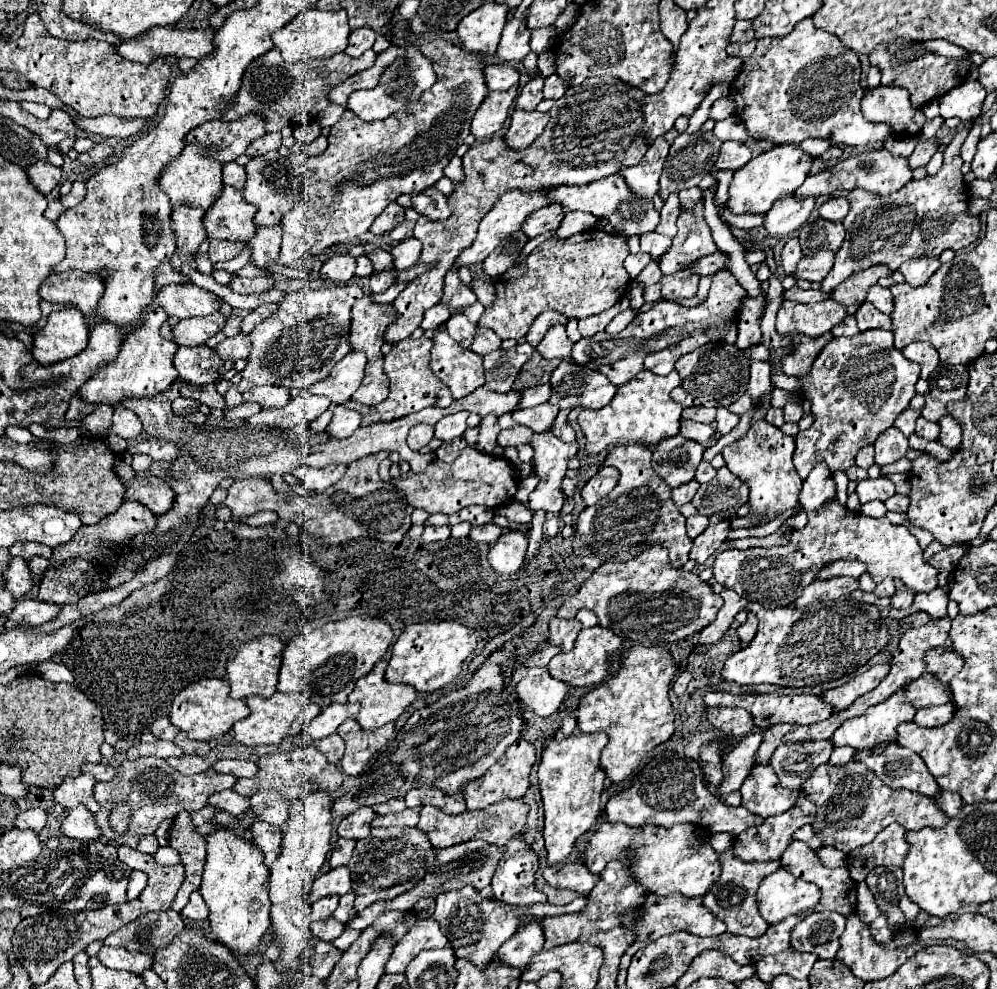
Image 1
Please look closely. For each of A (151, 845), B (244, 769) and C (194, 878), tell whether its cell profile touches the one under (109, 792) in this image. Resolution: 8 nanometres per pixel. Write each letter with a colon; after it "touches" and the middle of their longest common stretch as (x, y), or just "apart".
A: touches (142, 838)
B: touches (224, 773)
C: touches (182, 810)

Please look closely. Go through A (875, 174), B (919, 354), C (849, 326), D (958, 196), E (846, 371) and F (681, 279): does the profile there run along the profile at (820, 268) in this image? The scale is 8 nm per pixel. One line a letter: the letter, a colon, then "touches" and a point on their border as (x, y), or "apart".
A: apart
B: apart
C: apart
D: touches (830, 268)
E: apart
F: apart

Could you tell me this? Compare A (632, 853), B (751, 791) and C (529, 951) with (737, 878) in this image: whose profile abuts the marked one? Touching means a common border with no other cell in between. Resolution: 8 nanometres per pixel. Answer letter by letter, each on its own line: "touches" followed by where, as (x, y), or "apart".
A: touches (719, 875)
B: apart
C: apart

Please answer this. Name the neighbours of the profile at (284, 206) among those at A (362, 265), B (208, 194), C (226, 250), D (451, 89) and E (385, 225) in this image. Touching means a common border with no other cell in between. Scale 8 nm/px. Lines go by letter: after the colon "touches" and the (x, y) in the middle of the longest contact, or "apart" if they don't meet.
A: apart
B: apart
C: apart
D: touches (295, 174)
E: apart

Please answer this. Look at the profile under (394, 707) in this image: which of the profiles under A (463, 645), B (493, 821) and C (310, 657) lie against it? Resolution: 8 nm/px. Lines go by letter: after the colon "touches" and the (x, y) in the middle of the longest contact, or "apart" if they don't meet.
A: touches (388, 680)
B: apart
C: touches (361, 677)

